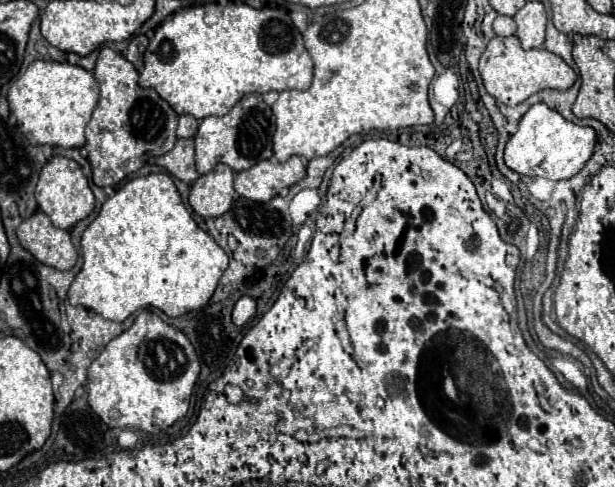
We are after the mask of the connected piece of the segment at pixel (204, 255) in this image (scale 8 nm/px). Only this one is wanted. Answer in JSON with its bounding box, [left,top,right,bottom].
[70,173,228,323]

